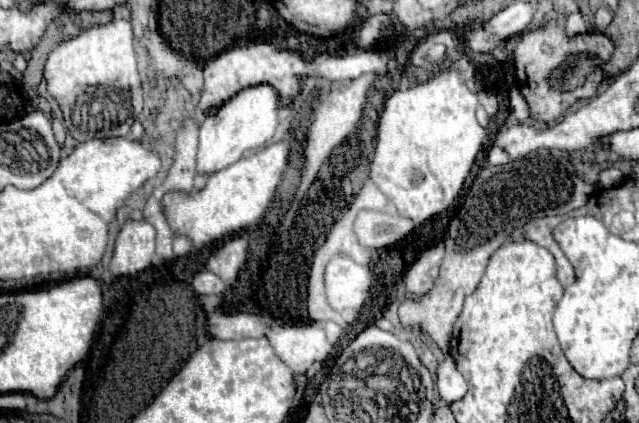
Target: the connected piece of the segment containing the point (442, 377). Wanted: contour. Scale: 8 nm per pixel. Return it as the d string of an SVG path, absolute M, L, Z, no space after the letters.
M444 354L444 360L438 364L436 388L448 404L460 400L468 390L468 384L464 380L464 376L460 376L460 372L456 368L456 362L450 354Z

